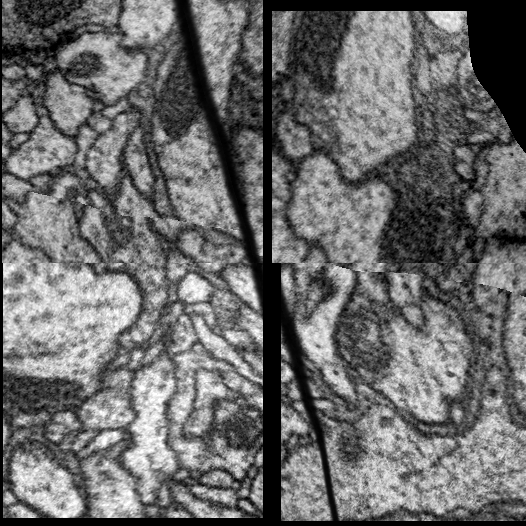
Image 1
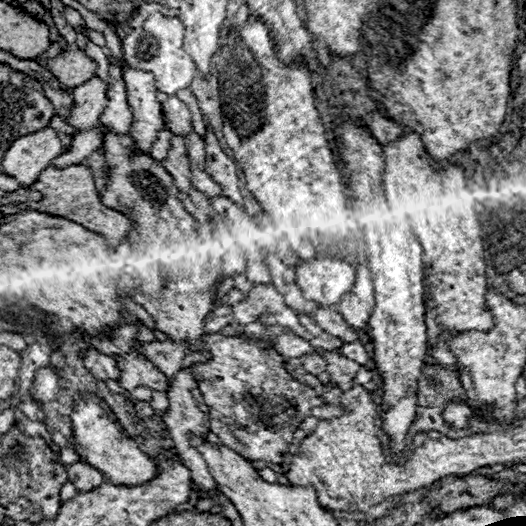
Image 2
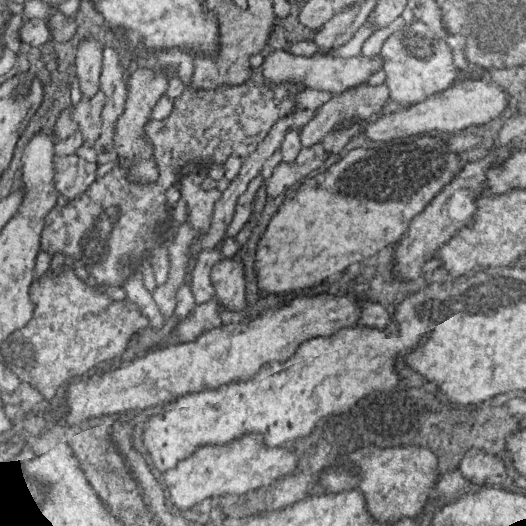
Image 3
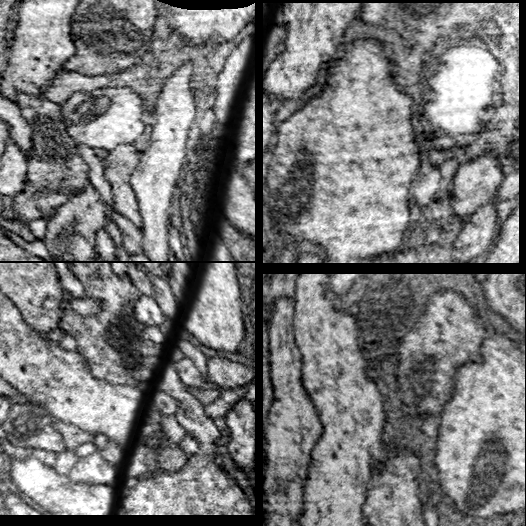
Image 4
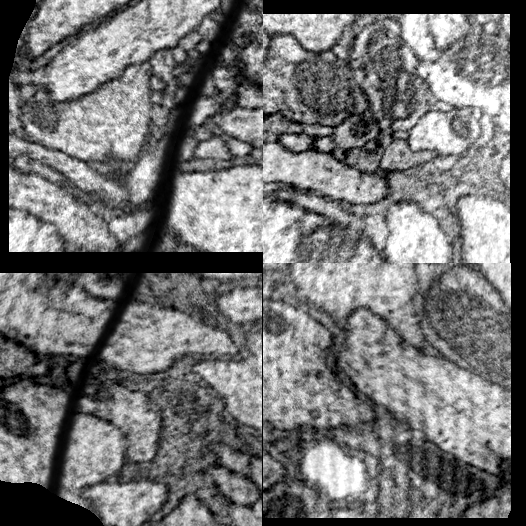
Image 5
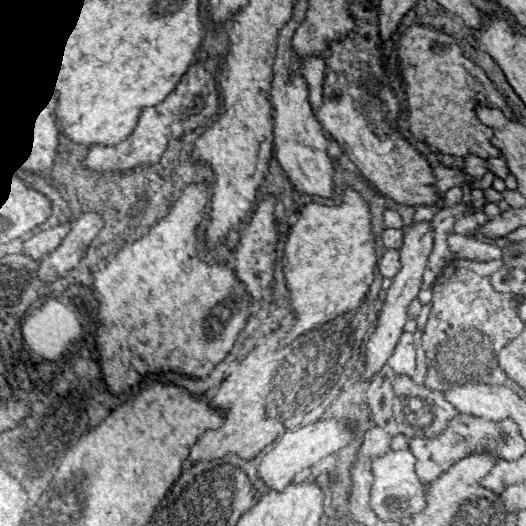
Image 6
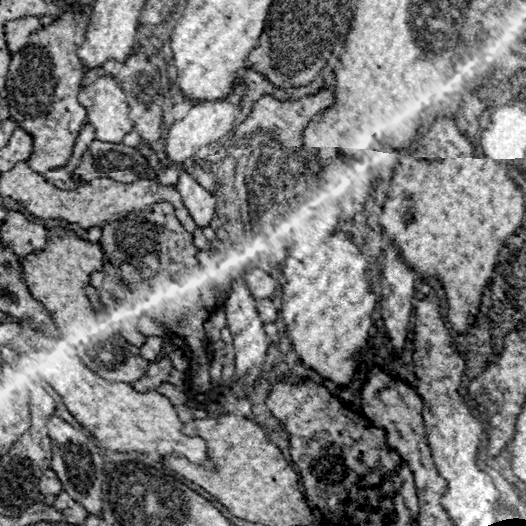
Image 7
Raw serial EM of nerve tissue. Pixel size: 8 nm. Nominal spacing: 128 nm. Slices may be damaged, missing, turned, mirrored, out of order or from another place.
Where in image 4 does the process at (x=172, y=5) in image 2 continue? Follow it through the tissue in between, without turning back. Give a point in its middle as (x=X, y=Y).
(x=111, y=24)

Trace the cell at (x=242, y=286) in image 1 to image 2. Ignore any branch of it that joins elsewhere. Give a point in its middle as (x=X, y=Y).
(x=328, y=283)

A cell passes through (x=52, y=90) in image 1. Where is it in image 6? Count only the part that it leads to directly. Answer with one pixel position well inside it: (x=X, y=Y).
(x=467, y=324)

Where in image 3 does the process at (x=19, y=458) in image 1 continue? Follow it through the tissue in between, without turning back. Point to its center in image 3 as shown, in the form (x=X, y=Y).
(x=8, y=111)

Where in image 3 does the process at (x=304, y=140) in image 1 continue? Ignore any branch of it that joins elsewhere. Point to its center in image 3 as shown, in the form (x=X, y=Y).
(x=374, y=315)

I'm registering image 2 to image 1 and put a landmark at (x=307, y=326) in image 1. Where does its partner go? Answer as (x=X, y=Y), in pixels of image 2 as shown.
(x=381, y=292)

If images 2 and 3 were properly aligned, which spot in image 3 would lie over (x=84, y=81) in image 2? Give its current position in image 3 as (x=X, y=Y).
(x=372, y=3)

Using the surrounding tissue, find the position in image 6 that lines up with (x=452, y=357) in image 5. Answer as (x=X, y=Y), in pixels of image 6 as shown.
(x=163, y=501)

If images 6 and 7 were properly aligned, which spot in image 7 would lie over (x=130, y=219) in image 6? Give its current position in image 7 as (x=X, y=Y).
(x=518, y=254)

